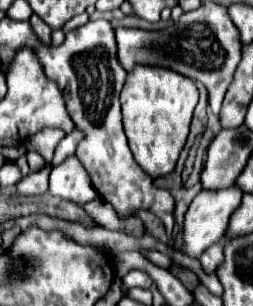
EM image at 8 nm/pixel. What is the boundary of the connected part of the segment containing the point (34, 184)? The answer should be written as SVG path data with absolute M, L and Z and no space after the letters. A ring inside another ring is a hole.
M50 168L28 174L26 178L22 178L18 182L16 194L18 196L40 196L40 194L44 194L48 190L48 174L50 174Z

